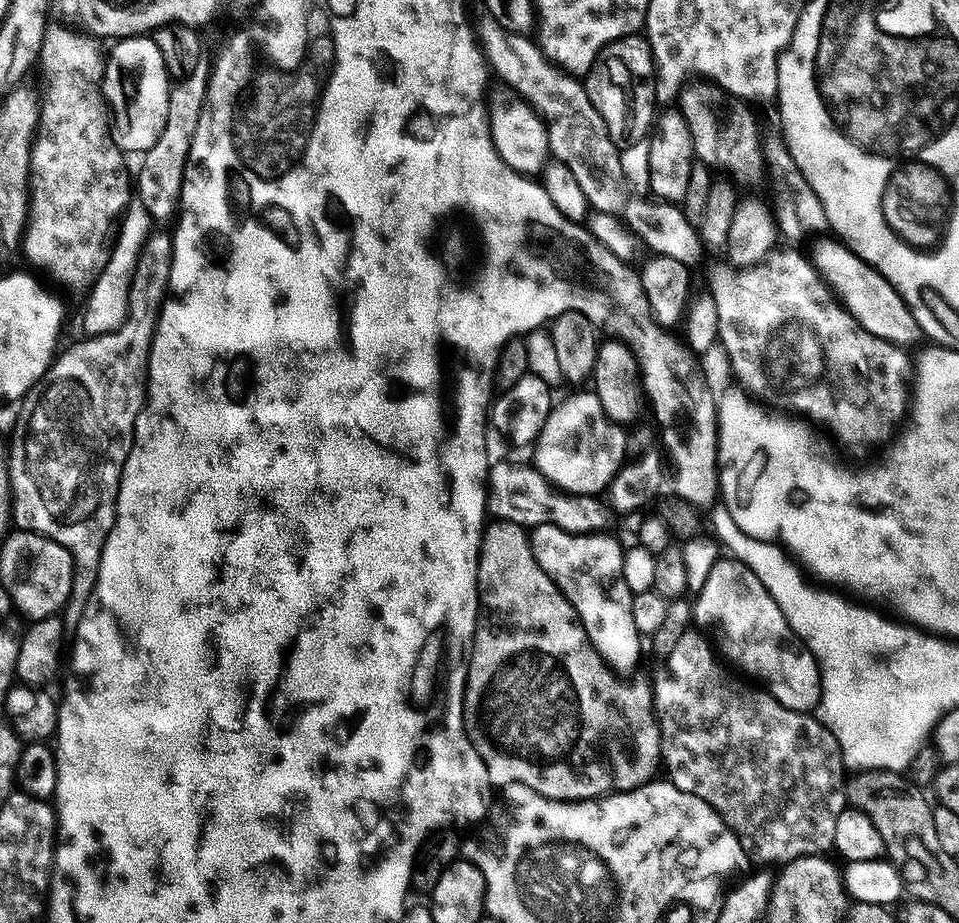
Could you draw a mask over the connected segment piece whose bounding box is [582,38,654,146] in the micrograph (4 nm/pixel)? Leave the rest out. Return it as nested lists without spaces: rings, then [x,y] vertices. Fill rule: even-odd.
[[[625,38],[607,44],[596,55],[596,61],[590,66],[582,80],[582,87],[594,110],[604,119],[604,125],[612,135],[617,146],[625,143],[623,132],[628,128],[628,119],[632,116],[632,87],[644,80],[644,75],[653,71],[652,53],[639,39]]]

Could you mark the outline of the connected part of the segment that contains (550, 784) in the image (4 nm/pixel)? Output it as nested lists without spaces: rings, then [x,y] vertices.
[[[493,519],[485,527],[484,537],[480,540],[476,595],[478,597],[476,630],[470,637],[470,655],[467,657],[468,677],[464,680],[464,728],[468,731],[466,739],[484,764],[487,783],[504,784],[503,786],[521,784],[548,800],[594,800],[615,791],[629,792],[649,783],[657,775],[658,765],[661,763],[660,728],[656,725],[651,691],[647,687],[636,689],[634,685],[627,684],[624,678],[609,668],[608,663],[596,653],[596,647],[588,640],[586,630],[576,619],[576,611],[573,610],[571,602],[560,593],[558,586],[542,570],[542,566],[538,566],[525,525]]]

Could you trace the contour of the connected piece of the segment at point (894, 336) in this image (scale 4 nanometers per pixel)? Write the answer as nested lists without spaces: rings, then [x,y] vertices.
[[[839,239],[820,240],[812,248],[810,263],[828,285],[833,296],[843,304],[845,311],[855,318],[870,334],[895,346],[912,344],[922,333],[914,322],[904,300],[893,291],[883,277],[870,271]]]

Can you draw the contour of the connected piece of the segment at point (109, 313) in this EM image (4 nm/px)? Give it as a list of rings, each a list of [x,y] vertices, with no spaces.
[[[144,214],[134,217],[125,215],[121,221],[113,248],[109,253],[103,270],[95,277],[96,284],[86,306],[86,314],[82,322],[84,334],[88,336],[104,335],[114,332],[126,322],[128,315],[128,296],[132,286],[133,271],[139,260],[139,254],[151,229],[151,219]]]

